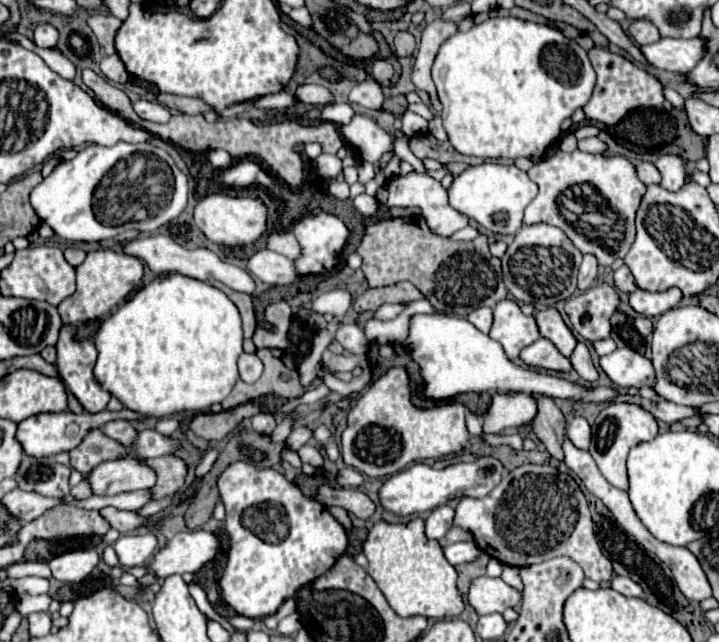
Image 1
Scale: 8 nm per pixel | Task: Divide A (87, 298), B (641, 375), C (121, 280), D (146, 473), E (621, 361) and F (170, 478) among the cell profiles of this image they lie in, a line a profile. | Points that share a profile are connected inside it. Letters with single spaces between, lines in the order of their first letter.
A C
B E
D
F

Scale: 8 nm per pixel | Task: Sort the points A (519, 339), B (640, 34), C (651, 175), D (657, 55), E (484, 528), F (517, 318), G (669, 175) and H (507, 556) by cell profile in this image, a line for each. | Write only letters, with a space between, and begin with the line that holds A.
A F
B
C
D
E H
G

